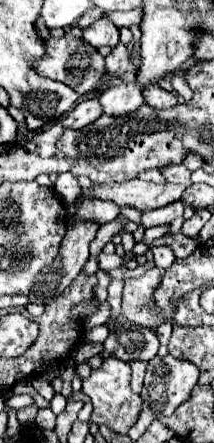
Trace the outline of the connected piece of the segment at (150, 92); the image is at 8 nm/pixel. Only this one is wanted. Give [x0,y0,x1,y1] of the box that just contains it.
[142,85,176,109]

